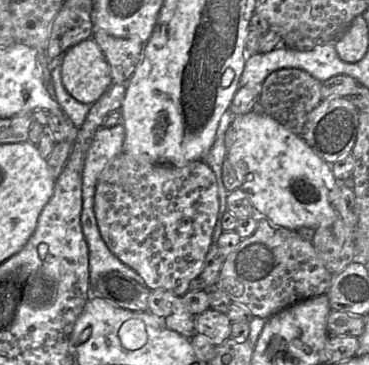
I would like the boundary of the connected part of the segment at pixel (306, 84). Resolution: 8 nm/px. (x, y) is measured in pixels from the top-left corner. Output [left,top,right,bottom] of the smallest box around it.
[257,68,322,135]

